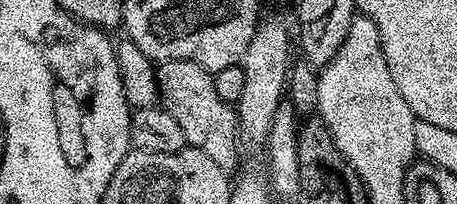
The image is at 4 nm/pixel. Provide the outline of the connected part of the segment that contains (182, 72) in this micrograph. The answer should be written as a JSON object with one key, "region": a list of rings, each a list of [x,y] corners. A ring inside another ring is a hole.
{"region":[[[179,60],[178,62],[162,62],[156,67],[155,77],[157,89],[163,99],[163,109],[171,116],[179,128],[183,128],[186,143],[194,150],[202,150],[215,164],[228,167],[229,162],[237,158],[237,134],[239,123],[236,109],[230,103],[219,100],[219,92],[215,92],[213,74],[199,64]]]}

